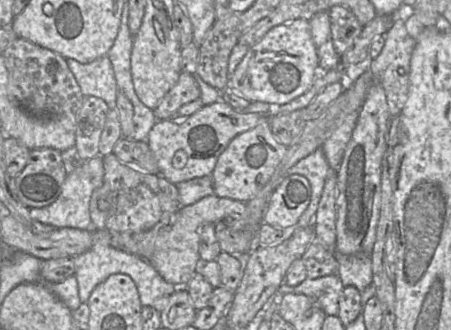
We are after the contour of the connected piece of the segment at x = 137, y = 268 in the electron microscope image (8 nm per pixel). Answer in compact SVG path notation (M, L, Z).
M93 245L88 251L73 257L74 276L78 282L81 303L87 303L93 289L113 274L126 274L135 283L139 299L144 307L152 307L161 312L167 305L170 296L178 289L165 281L163 277L142 258L107 245Z

